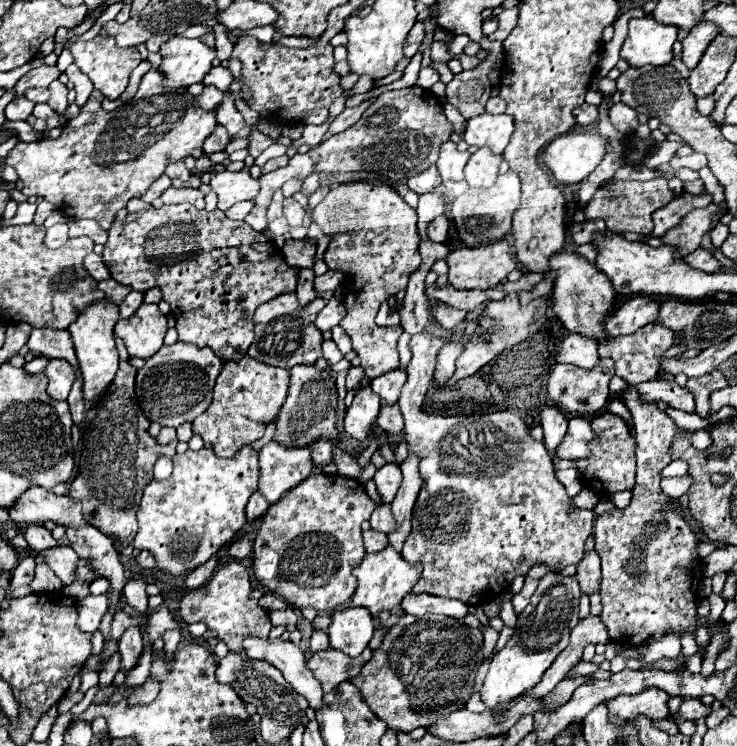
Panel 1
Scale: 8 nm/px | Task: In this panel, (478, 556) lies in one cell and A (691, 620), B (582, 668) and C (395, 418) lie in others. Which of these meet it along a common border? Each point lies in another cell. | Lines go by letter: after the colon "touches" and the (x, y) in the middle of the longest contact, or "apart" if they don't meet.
A: touches (593, 525)
B: apart
C: touches (402, 417)

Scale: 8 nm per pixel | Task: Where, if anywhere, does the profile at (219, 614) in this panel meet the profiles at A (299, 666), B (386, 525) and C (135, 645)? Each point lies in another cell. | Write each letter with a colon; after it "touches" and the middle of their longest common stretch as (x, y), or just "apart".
A: touches (251, 636)
B: apart
C: apart

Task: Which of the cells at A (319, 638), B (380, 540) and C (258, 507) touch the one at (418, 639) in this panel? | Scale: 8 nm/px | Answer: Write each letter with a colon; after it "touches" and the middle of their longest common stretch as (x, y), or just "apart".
A: apart
B: apart
C: apart

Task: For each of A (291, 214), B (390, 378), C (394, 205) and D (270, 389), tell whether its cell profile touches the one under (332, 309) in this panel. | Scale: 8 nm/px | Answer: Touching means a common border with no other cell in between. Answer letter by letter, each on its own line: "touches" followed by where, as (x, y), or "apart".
A: apart
B: apart
C: touches (345, 311)
D: apart

